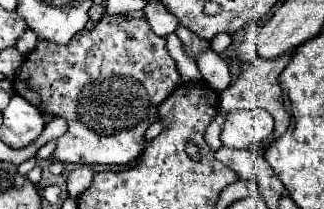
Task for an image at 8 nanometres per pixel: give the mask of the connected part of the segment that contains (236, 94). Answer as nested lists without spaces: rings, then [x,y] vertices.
[[[292,51],[280,55],[278,59],[272,59],[272,61],[260,59],[260,57],[256,55],[256,59],[252,59],[252,61],[244,67],[244,71],[242,71],[240,77],[238,77],[238,81],[220,93],[220,111],[222,111],[222,113],[228,113],[228,111],[232,111],[232,109],[252,109],[252,107],[266,109],[268,113],[272,113],[272,117],[274,117],[274,121],[276,121],[276,131],[274,131],[272,137],[270,137],[270,143],[274,143],[274,141],[290,127],[290,115],[288,115],[288,111],[284,109],[282,89],[280,89],[280,85],[278,85],[278,75],[284,71],[284,67],[290,63],[290,59],[292,59]]]

